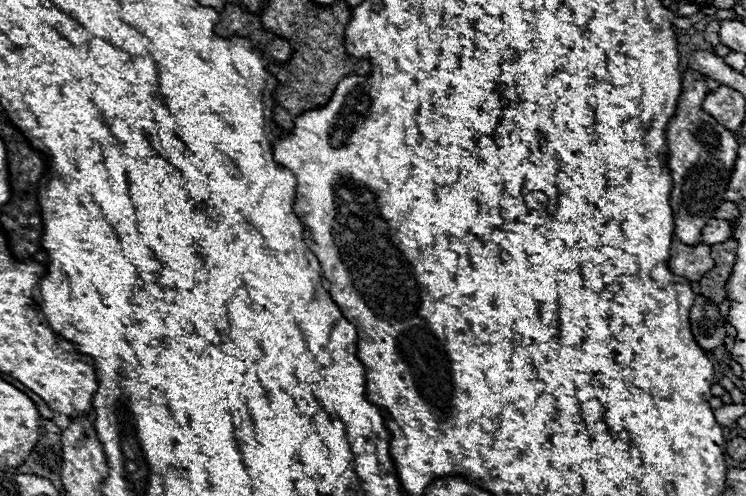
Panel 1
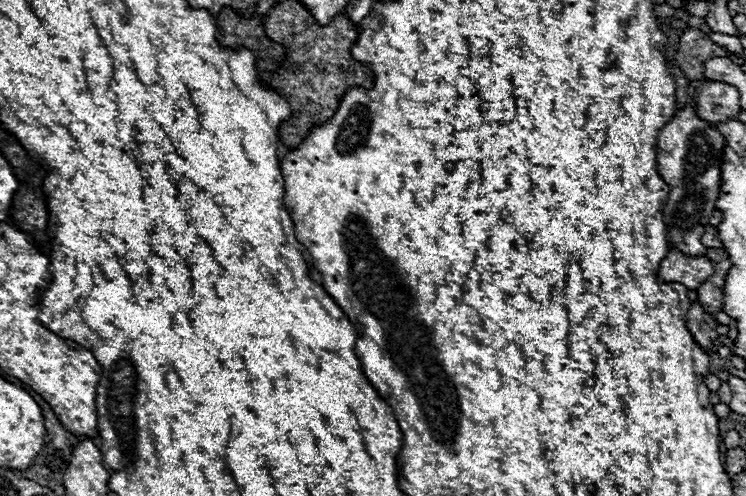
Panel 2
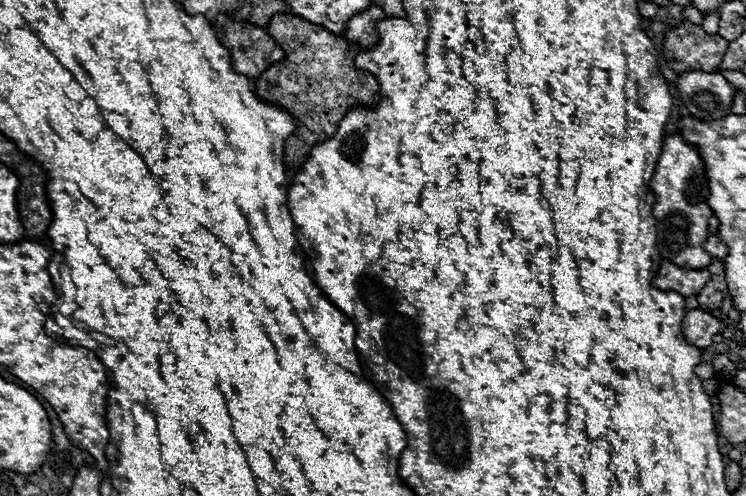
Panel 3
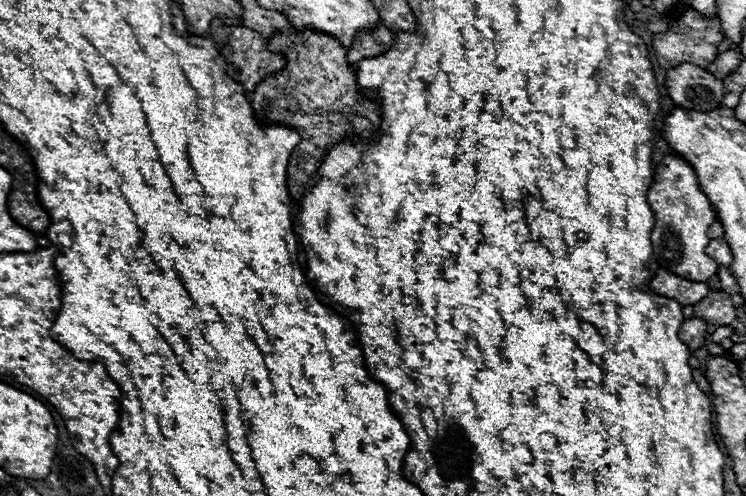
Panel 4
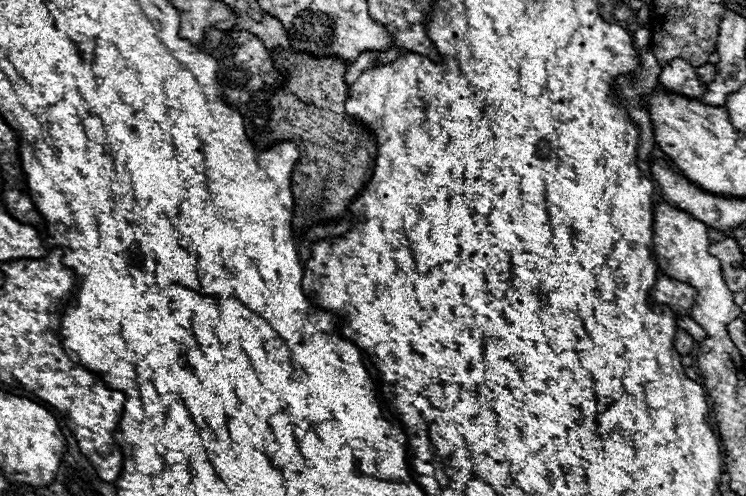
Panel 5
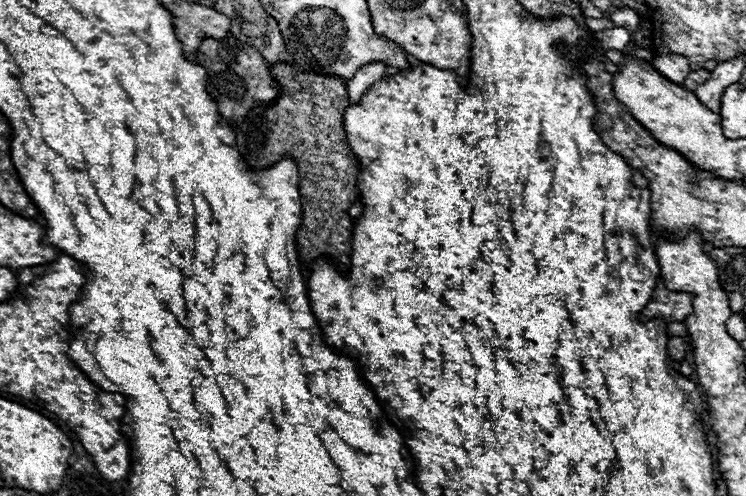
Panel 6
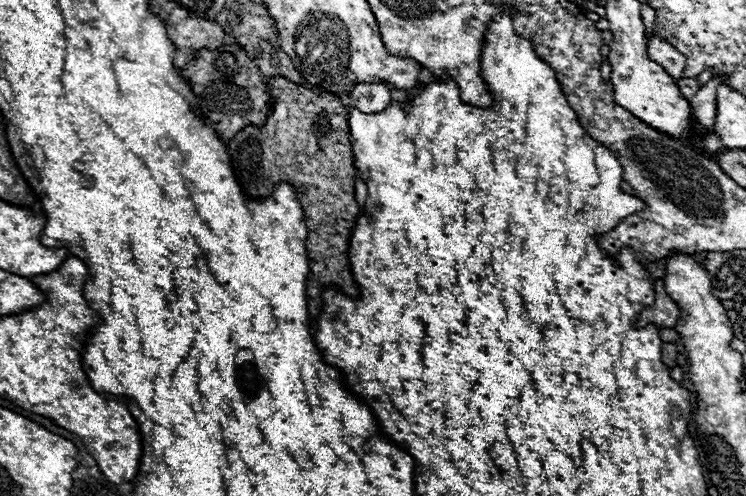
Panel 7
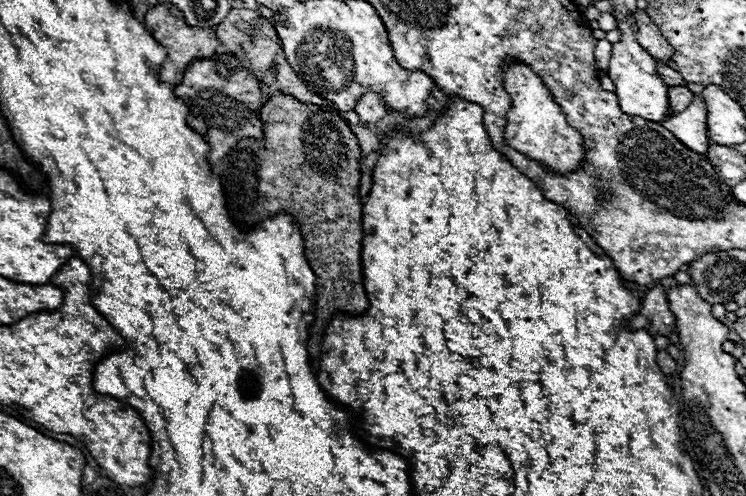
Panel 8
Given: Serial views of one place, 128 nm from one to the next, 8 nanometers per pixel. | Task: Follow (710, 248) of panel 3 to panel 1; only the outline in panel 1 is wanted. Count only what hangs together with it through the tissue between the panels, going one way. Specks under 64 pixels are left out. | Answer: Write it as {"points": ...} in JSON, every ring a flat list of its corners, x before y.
{"points":[[712,218,712,220,708,220,708,224,702,228,700,242,706,242,706,244,714,246,714,244,718,244,718,242,724,242,728,236,730,236,730,222]]}

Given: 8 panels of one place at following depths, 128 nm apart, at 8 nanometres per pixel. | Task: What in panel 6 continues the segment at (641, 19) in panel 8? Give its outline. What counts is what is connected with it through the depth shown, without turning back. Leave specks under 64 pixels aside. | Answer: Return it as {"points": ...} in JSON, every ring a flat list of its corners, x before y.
{"points":[[680,54,656,56,654,58,654,68,674,84,682,84,686,80,686,76,692,72,688,60]]}

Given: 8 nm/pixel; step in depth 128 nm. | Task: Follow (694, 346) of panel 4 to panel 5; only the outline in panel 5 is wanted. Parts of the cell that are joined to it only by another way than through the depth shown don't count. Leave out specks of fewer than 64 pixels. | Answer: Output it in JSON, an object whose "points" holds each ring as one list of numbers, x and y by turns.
{"points":[[680,328,680,330,676,332,674,346,676,346,676,350,678,350,680,354,688,354,688,352,692,352,692,348,694,348,694,338,692,338,686,330]]}

